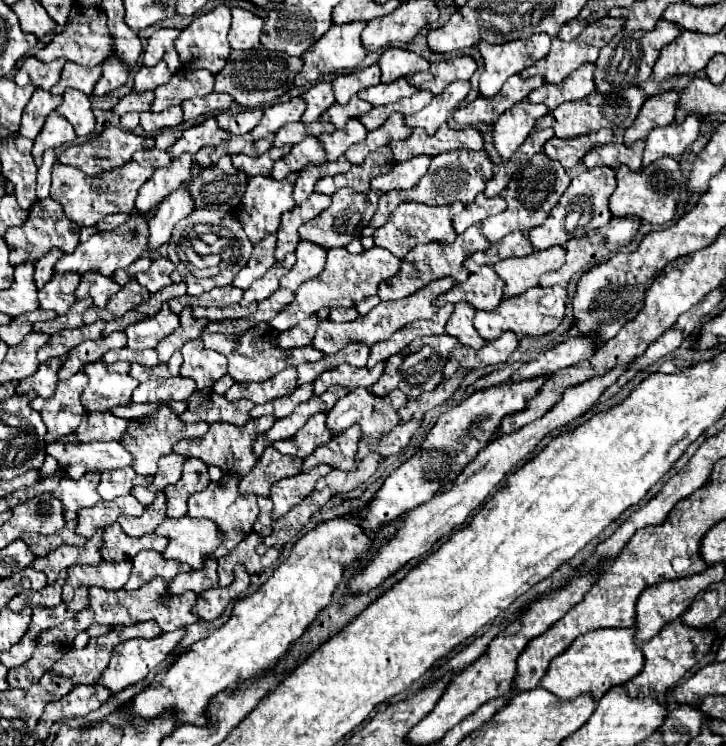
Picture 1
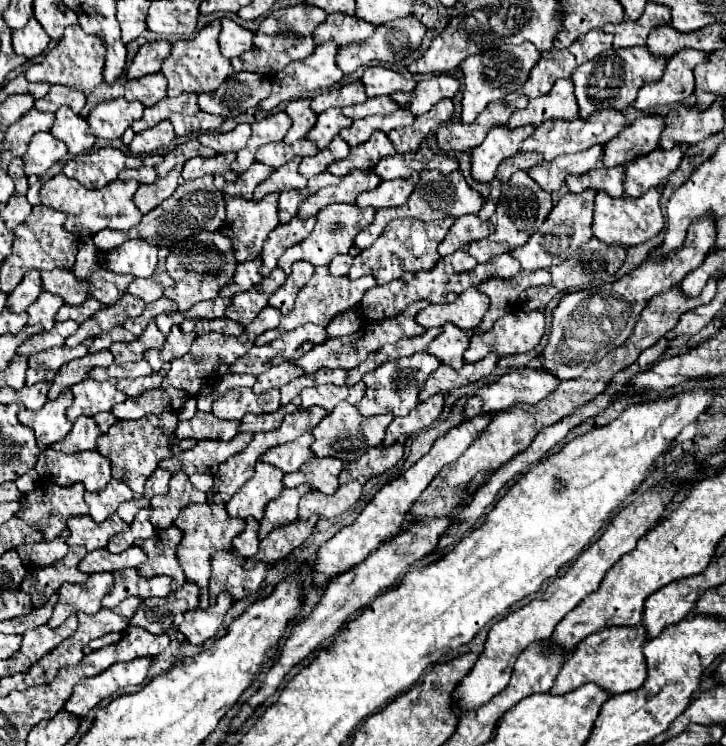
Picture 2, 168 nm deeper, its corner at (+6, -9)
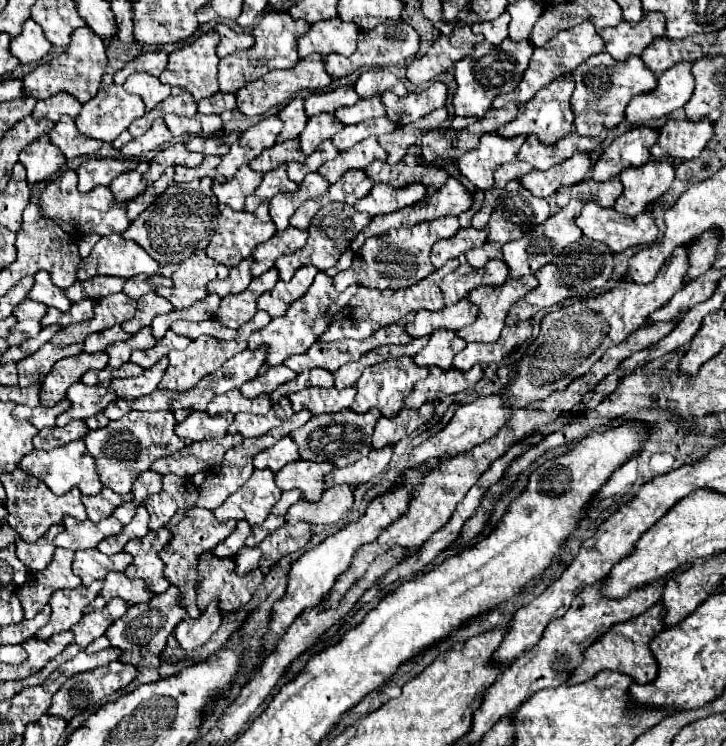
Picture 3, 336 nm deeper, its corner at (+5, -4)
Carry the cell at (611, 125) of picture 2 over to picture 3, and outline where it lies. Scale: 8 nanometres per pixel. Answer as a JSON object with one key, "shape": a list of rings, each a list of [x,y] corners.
{"shape":[[[577,133],[567,135],[567,139],[559,139],[559,143],[553,145],[545,145],[539,143],[539,139],[535,139],[535,135],[529,135],[525,139],[525,143],[519,149],[517,159],[531,163],[535,169],[549,169],[557,163],[561,163],[563,159],[571,157],[573,153],[591,153],[593,149],[597,149],[603,143],[603,139],[579,139]]]}

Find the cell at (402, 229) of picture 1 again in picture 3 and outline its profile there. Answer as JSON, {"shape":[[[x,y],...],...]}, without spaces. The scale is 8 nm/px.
{"shape":[[[443,217],[443,219],[433,219],[431,223],[417,223],[415,227],[407,229],[395,229],[387,231],[379,237],[371,237],[363,243],[361,253],[355,253],[353,265],[347,271],[341,271],[333,277],[335,289],[343,291],[351,283],[359,283],[365,287],[377,287],[377,289],[403,289],[411,287],[417,281],[425,279],[435,271],[431,267],[431,247],[439,239],[449,239],[459,231],[459,221],[457,217]]]}

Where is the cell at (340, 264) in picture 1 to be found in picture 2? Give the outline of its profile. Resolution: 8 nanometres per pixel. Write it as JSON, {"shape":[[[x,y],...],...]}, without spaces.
{"shape":[[[316,268],[312,280],[308,280],[308,284],[300,290],[300,294],[296,298],[296,304],[294,304],[294,310],[289,312],[288,316],[281,318],[276,332],[281,335],[286,334],[286,332],[304,325],[306,322],[312,322],[312,324],[318,324],[318,326],[326,328],[332,318],[336,318],[338,314],[358,306],[358,300],[362,300],[364,292],[372,286],[376,286],[376,280],[372,276],[364,276],[364,278],[358,278],[358,280],[348,280],[348,276],[342,276],[342,278],[332,276],[328,272],[328,268]]]}

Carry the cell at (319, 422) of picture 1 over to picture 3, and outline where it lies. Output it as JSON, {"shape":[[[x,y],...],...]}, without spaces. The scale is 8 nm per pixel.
{"shape":[[[283,437],[279,443],[275,443],[273,447],[269,447],[267,451],[261,451],[255,459],[253,459],[253,465],[257,469],[273,469],[273,471],[279,471],[283,469],[287,463],[291,461],[297,461],[299,459],[299,449],[295,447],[295,441],[291,437]]]}

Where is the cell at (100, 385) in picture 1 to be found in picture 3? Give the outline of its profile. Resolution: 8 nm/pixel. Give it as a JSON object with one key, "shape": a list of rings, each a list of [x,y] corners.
{"shape":[[[79,381],[75,387],[71,387],[71,391],[67,391],[67,397],[71,399],[71,407],[57,419],[61,425],[69,423],[71,419],[87,419],[117,399],[109,381],[101,381],[97,385],[85,385]]]}

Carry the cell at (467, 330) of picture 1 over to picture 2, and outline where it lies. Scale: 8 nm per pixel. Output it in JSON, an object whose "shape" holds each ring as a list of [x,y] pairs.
{"shape":[[[444,324],[442,334],[434,342],[430,342],[426,352],[436,356],[442,364],[458,370],[464,366],[462,354],[468,348],[468,342],[470,342],[470,332],[454,328],[454,324]]]}

